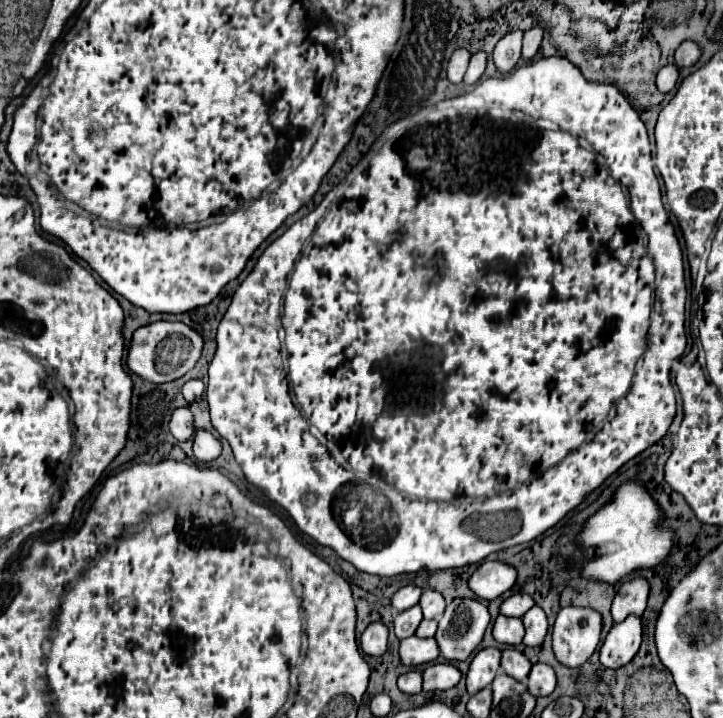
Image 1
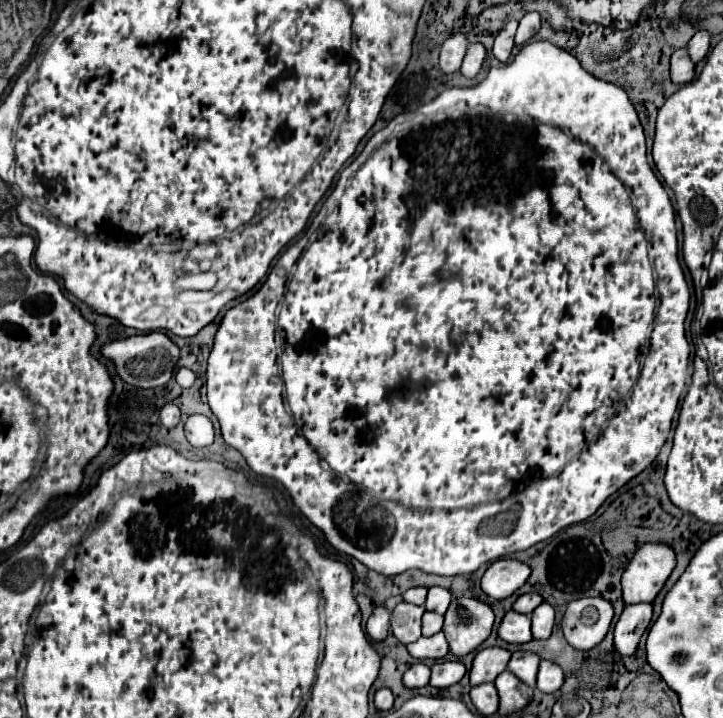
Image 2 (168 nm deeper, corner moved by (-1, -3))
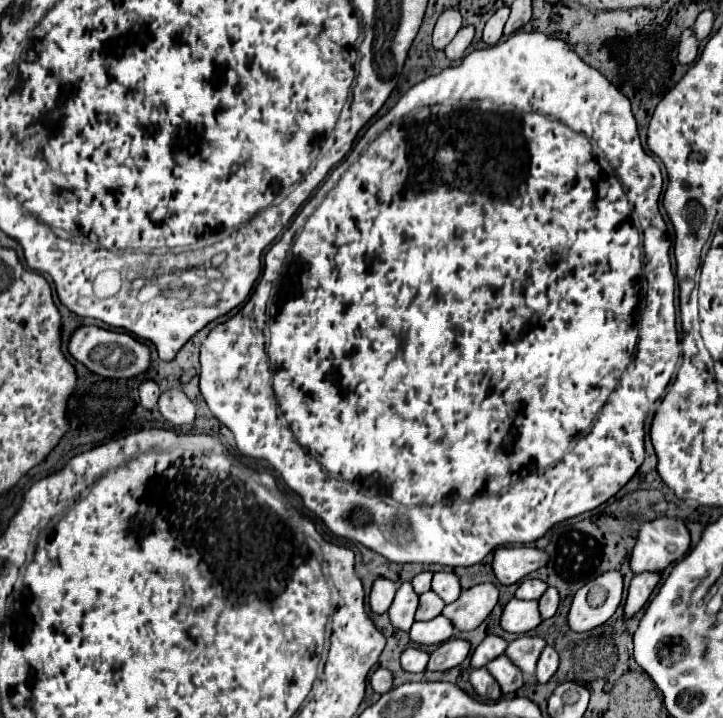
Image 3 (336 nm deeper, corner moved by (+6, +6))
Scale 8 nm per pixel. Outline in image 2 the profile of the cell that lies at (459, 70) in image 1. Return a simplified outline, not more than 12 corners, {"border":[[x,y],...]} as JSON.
{"border":[[463,33],[441,45],[439,65],[445,73],[459,71],[467,51]]}

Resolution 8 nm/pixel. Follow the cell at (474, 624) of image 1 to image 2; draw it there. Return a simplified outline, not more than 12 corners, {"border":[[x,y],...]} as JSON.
{"border":[[453,599],[443,633],[455,657],[475,651],[495,613],[479,599]]}

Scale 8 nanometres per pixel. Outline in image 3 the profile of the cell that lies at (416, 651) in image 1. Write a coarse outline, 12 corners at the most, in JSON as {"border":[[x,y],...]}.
{"border":[[436,616],[414,622],[410,640],[426,646],[454,636],[450,620]]}

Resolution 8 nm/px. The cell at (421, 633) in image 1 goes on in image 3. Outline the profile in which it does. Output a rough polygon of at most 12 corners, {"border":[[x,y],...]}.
{"border":[[430,590],[420,596],[416,620],[436,618],[446,604]]}

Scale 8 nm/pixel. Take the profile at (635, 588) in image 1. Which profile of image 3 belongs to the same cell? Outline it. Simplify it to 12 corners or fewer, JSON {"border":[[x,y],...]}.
{"border":[[682,520],[642,524],[634,574],[660,574],[690,546]]}

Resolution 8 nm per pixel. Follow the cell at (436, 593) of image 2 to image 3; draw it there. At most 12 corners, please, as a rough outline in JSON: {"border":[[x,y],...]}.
{"border":[[436,572],[434,590],[446,604],[462,592],[460,580],[450,572]]}

